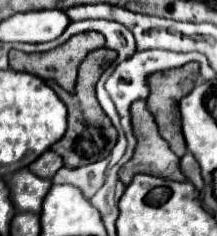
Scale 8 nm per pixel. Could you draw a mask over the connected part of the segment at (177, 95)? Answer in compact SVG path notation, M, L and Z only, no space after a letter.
M187 63L185 67L179 69L167 69L167 71L159 71L153 73L149 77L149 87L151 87L151 95L147 99L147 105L159 125L159 133L161 137L169 143L171 151L179 157L185 155L187 147L185 147L185 139L183 139L183 131L181 131L181 115L179 115L179 101L195 87L195 83L199 83L199 65L197 63Z

